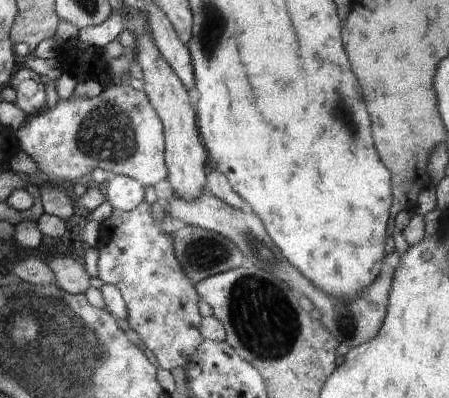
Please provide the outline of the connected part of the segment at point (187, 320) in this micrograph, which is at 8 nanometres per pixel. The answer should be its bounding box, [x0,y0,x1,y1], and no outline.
[94,200,205,371]

